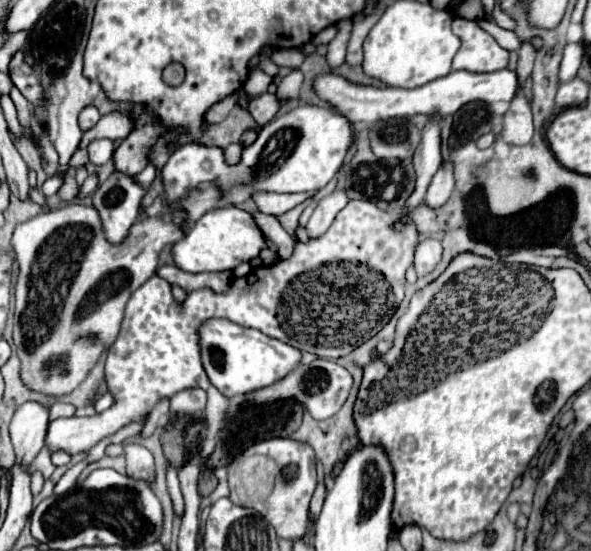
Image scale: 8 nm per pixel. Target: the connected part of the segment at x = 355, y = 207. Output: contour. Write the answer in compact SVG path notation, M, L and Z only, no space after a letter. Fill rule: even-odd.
M361 199L349 201L347 207L335 217L333 225L325 235L309 239L307 243L295 241L295 249L289 259L279 261L275 265L255 267L247 277L235 277L229 285L229 291L225 293L197 289L187 297L183 305L177 305L171 293L171 283L161 279L159 275L153 275L131 295L125 307L121 331L107 355L105 381L107 385L111 385L115 405L95 417L69 417L51 421L45 443L51 447L51 451L63 449L69 455L85 453L103 437L117 433L129 421L145 417L161 397L173 397L177 391L183 391L187 387L207 389L211 383L201 363L199 327L203 321L213 317L237 321L237 325L253 325L269 337L287 341L289 345L295 345L299 351L309 351L323 359L339 359L349 355L355 347L379 333L379 329L383 329L383 325L393 317L395 309L403 301L405 271L413 265L415 245L417 227L409 217L393 219L375 203ZM397 221L403 221L401 229L393 227ZM365 259L383 259L383 273L375 267L369 267Z

